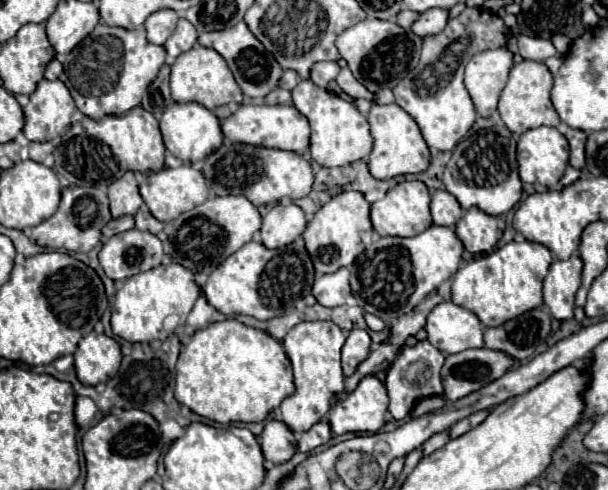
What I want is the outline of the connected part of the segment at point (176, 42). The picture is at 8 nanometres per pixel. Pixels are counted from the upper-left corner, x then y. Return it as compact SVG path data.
M185 18L179 20L175 32L169 36L169 40L165 42L165 50L169 54L169 58L177 58L179 54L191 50L191 46L197 42L197 30L191 22L187 22Z

